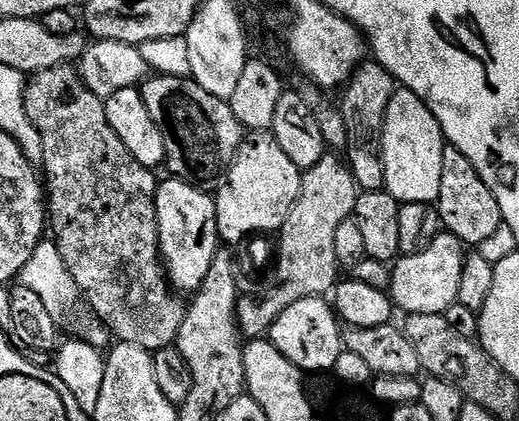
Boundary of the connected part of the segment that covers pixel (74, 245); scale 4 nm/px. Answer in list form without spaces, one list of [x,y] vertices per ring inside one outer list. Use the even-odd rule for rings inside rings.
[[[54,66],[32,73],[23,91],[25,112],[41,132],[45,156],[41,167],[45,175],[45,197],[49,207],[49,226],[55,229],[53,241],[65,260],[69,276],[73,276],[82,301],[91,305],[96,319],[106,326],[112,339],[149,351],[174,346],[181,328],[185,302],[169,285],[163,259],[159,257],[159,233],[155,212],[157,178],[141,165],[121,144],[121,136],[113,132],[107,115],[107,104],[83,85],[76,67]]]

